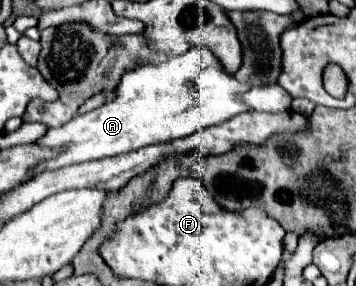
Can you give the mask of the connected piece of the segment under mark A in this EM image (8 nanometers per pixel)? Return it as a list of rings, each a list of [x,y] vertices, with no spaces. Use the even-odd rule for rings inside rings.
[[[193,47],[161,65],[139,67],[123,75],[113,101],[107,101],[85,115],[73,117],[63,127],[49,129],[49,133],[37,143],[47,147],[67,145],[67,149],[59,157],[37,165],[33,173],[113,157],[131,149],[141,149],[145,145],[181,139],[211,125],[221,125],[239,113],[251,111],[241,101],[241,95],[249,89],[251,85],[237,81],[235,75],[229,75],[223,69],[223,65],[207,47]]]

